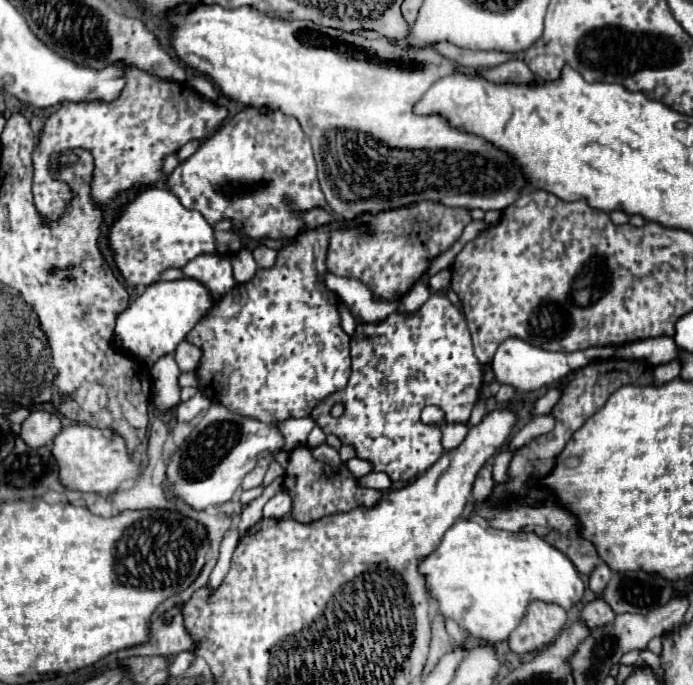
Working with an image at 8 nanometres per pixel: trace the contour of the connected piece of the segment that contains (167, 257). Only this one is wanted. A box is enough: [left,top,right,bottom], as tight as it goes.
[108,187,214,287]

